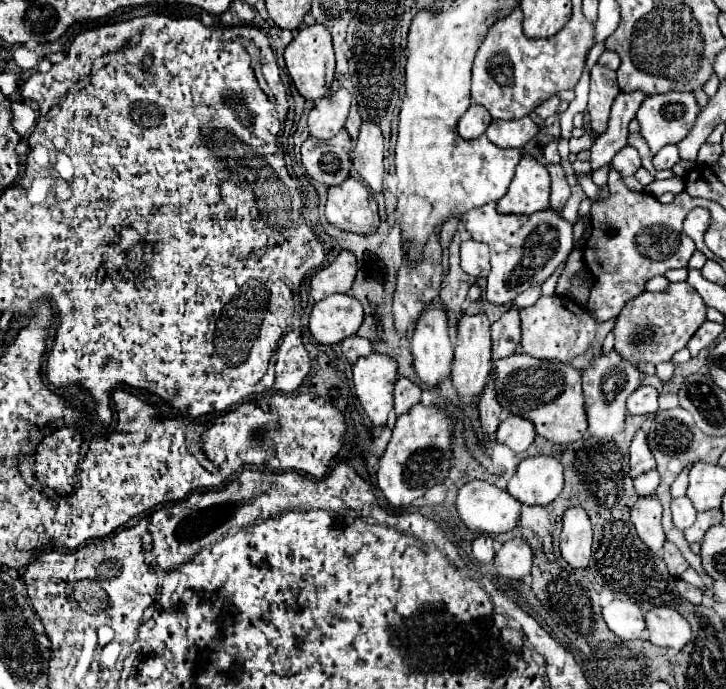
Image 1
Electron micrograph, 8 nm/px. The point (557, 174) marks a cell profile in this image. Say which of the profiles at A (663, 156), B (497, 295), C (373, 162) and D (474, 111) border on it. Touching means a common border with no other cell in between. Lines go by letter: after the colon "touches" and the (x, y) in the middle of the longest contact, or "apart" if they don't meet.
A: apart
B: touches (553, 210)
C: apart
D: apart

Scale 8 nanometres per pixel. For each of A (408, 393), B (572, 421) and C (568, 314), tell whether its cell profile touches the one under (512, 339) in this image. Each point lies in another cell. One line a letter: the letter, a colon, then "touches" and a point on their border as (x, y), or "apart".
A: apart
B: touches (504, 357)
C: touches (519, 327)

